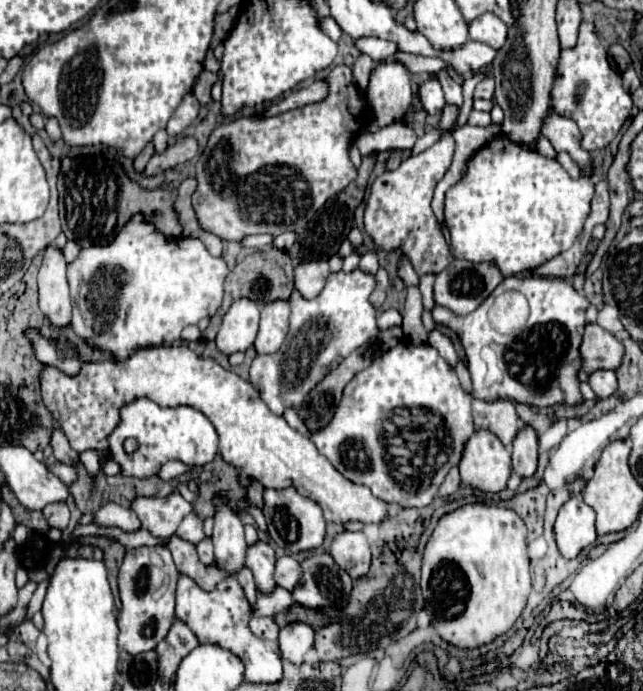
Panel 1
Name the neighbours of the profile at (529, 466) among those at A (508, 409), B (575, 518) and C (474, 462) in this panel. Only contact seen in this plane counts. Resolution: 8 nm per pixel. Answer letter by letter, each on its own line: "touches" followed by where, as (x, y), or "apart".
A: touches (513, 438)
B: apart
C: touches (511, 457)

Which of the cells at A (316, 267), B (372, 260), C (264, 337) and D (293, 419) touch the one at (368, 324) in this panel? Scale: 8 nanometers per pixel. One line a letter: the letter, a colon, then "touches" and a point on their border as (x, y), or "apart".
A: touches (317, 294)
B: touches (366, 270)
C: touches (286, 333)
D: touches (287, 408)

